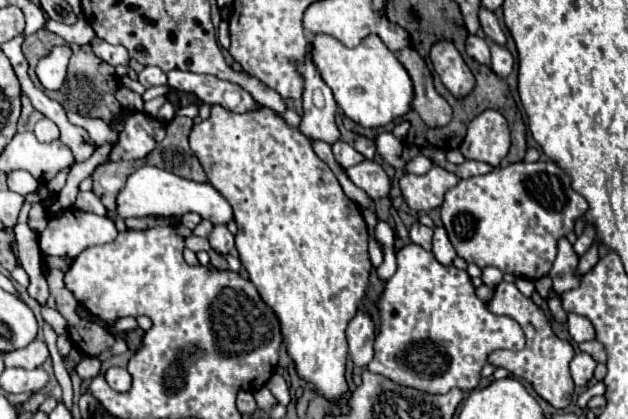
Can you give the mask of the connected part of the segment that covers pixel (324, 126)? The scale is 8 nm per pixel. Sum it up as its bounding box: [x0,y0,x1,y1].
[297,45,339,143]

